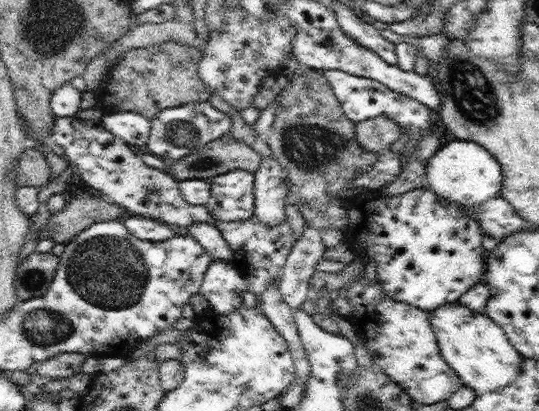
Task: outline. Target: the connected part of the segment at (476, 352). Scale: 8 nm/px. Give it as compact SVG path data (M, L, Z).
M458 301L428 311L428 321L442 358L476 395L500 390L520 378L521 356L512 348L504 329L485 313L475 312Z

